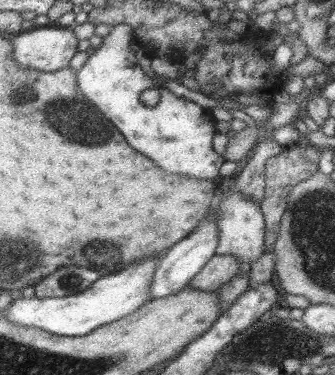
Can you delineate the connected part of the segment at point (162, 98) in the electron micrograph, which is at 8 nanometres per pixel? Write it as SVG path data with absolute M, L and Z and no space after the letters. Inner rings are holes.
M129 25L112 26L95 52L75 71L79 93L115 125L129 147L149 157L157 167L163 167L165 173L218 181L217 171L225 159L212 149L211 140L217 132L211 112L173 95L155 79L147 77L135 60L134 51L129 49L132 36ZM146 89L159 91L159 102L155 107L147 108L139 103L139 95Z

